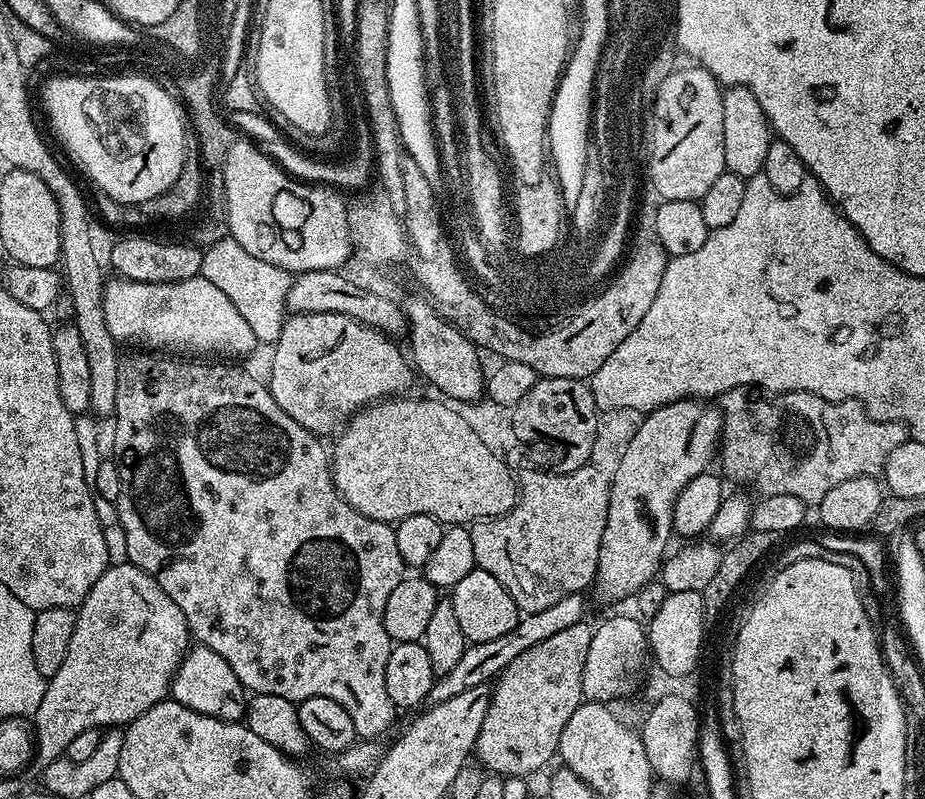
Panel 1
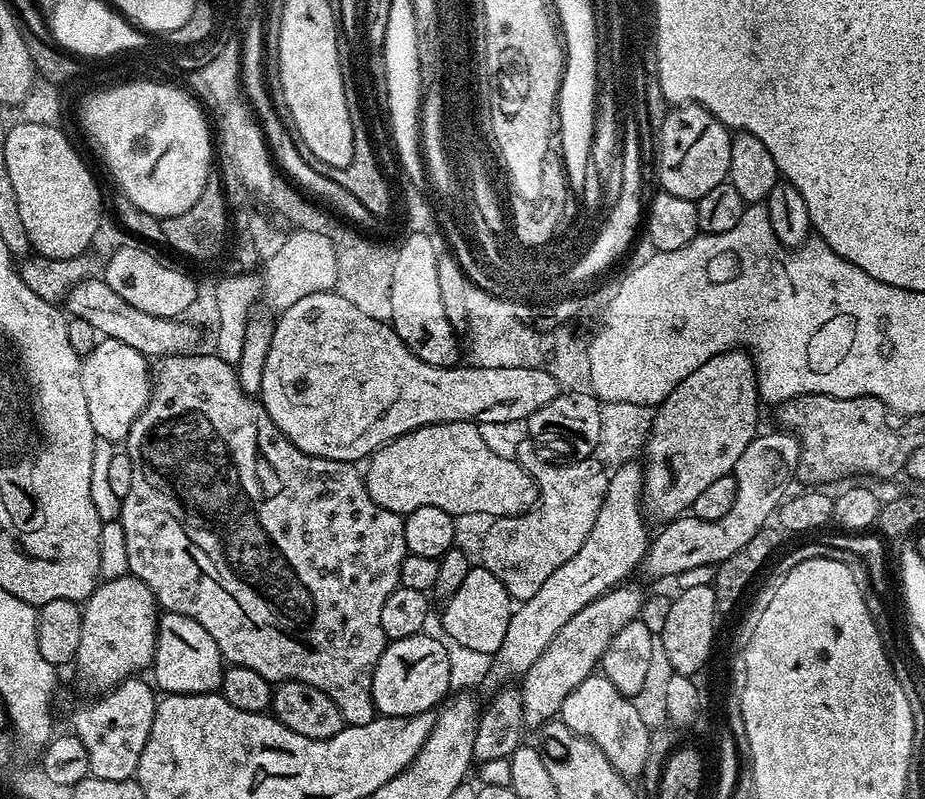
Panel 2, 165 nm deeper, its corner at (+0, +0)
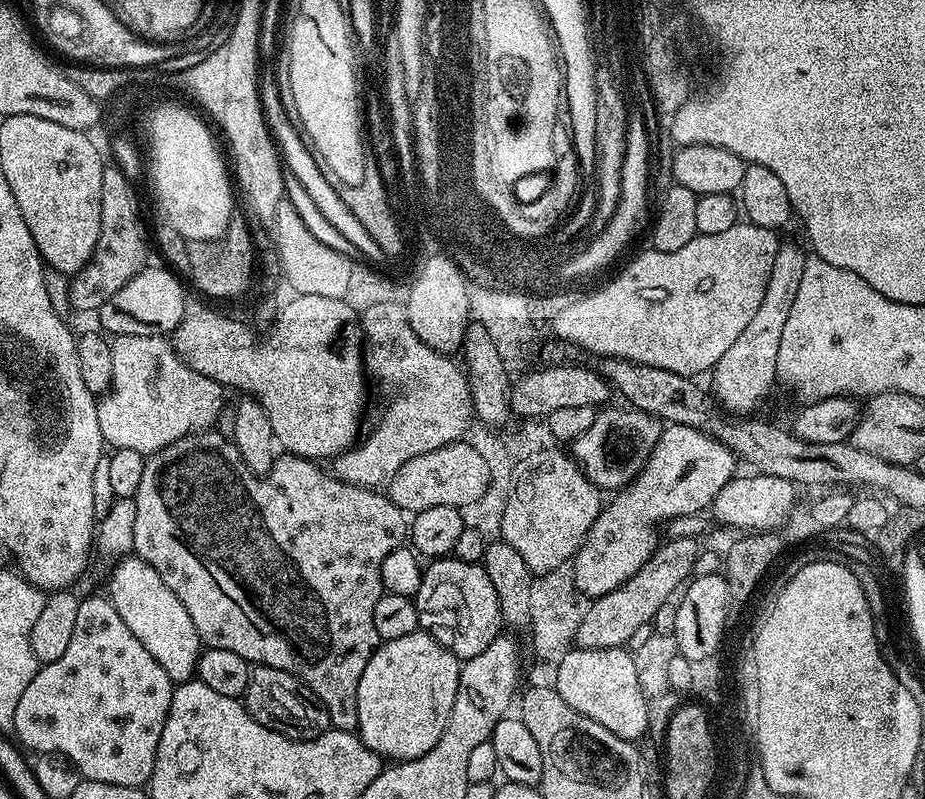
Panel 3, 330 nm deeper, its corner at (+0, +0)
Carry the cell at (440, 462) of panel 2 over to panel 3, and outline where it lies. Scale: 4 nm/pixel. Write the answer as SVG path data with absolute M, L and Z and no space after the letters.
M457 442L430 450L430 454L418 454L418 458L410 458L410 462L406 462L406 466L398 469L392 477L386 492L405 514L415 514L430 510L430 506L467 509L467 504L487 494L488 484L490 477L486 458L482 458L482 454L478 454L472 444Z

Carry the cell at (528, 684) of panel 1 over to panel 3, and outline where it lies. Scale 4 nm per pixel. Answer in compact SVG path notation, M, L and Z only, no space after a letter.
M674 537L668 538L657 547L652 553L652 557L648 559L635 574L626 582L619 584L614 590L610 590L606 594L595 597L591 601L590 610L587 611L586 618L582 619L581 625L575 636L575 643L581 648L623 648L628 643L628 639L634 634L634 630L643 624L651 624L654 614L658 614L659 608L668 600L673 599L676 587L679 589L693 575L692 567L695 559L702 552L698 540L694 537Z

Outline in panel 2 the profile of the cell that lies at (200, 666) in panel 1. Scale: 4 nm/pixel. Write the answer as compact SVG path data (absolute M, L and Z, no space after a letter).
M164 612L156 621L156 649L150 665L151 679L164 694L206 694L217 691L224 677L226 661L214 638L186 614Z

